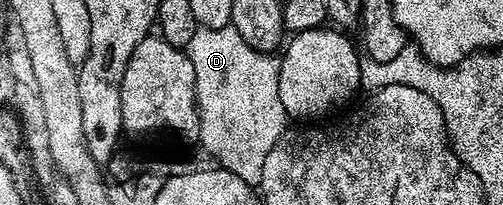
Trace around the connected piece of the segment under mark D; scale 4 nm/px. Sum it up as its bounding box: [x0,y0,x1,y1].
[186,25,288,187]

